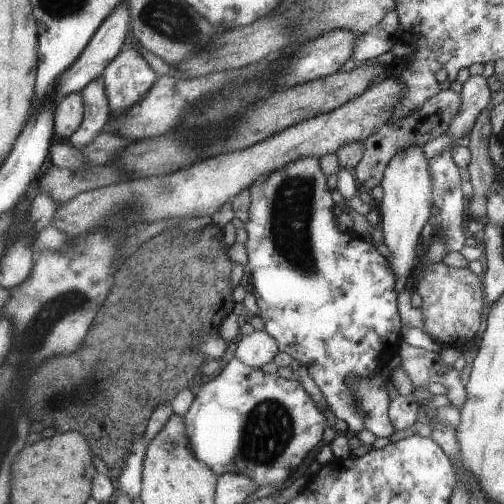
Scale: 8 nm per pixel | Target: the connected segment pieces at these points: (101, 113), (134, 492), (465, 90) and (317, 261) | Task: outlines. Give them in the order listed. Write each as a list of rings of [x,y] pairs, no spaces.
[[[101,77],[90,80],[79,92],[83,98],[83,120],[68,138],[74,149],[91,142],[91,138],[102,131],[111,115]]]
[[[141,435],[129,446],[129,456],[125,460],[125,468],[119,471],[117,480],[121,492],[125,492],[129,496],[129,500],[139,496],[145,452],[145,440],[143,440],[143,435]]]
[[[469,75],[462,83],[457,116],[449,122],[449,126],[444,130],[444,134],[451,137],[453,141],[465,134],[469,136],[479,112],[489,104],[490,92],[485,80],[482,75]]]
[[[304,156],[288,162],[277,170],[272,170],[267,176],[262,177],[260,180],[254,180],[247,187],[249,220],[245,222],[242,228],[247,235],[243,244],[249,263],[244,270],[247,277],[250,278],[249,282],[252,284],[251,293],[257,304],[257,315],[263,320],[264,331],[275,340],[279,352],[288,354],[305,366],[309,377],[321,392],[323,400],[325,400],[334,417],[337,420],[343,420],[348,426],[347,433],[354,435],[363,430],[363,420],[361,420],[361,414],[357,410],[357,398],[347,388],[345,380],[347,378],[369,378],[373,374],[373,370],[385,367],[389,360],[398,354],[399,343],[401,342],[399,338],[400,318],[396,307],[394,276],[393,272],[389,270],[386,257],[380,249],[375,248],[373,243],[368,243],[365,238],[358,236],[351,230],[343,231],[337,226],[333,214],[334,203],[331,200],[331,192],[325,184],[325,177],[321,172],[320,158]]]

